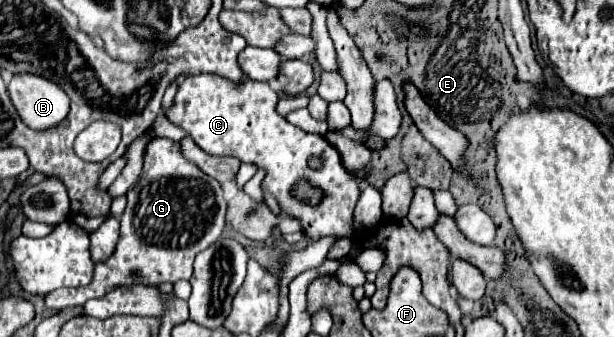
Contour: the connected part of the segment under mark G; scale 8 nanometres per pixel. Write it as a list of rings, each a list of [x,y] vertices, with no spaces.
[[[152,137],[144,151],[144,167],[140,173],[140,179],[130,187],[126,193],[128,205],[120,219],[120,239],[114,249],[114,253],[102,261],[94,263],[94,277],[90,285],[84,287],[68,287],[68,289],[56,289],[52,293],[44,295],[44,303],[48,309],[60,313],[70,307],[84,305],[84,301],[92,297],[102,297],[108,291],[120,287],[120,285],[158,285],[164,281],[176,283],[180,279],[192,277],[192,263],[194,257],[208,249],[214,241],[218,241],[222,229],[224,229],[224,215],[226,215],[226,201],[222,197],[220,183],[206,175],[202,169],[198,169],[194,163],[186,161],[180,153],[180,145],[172,139]]]

